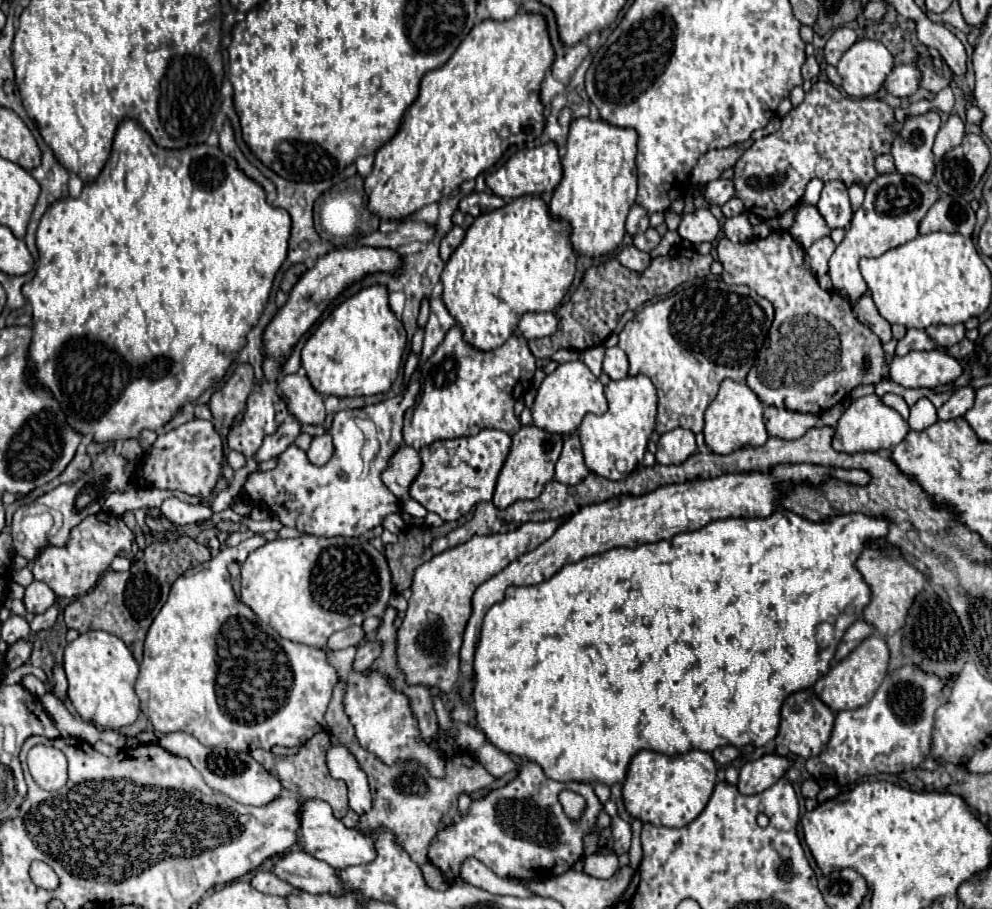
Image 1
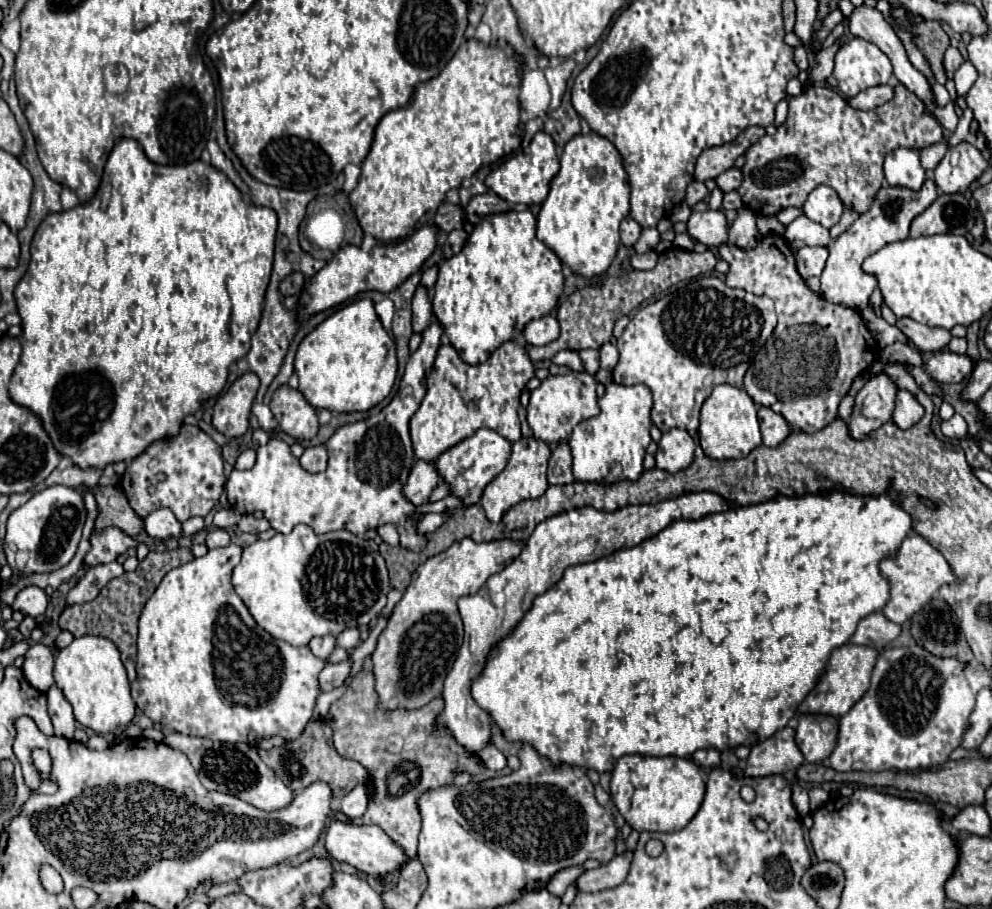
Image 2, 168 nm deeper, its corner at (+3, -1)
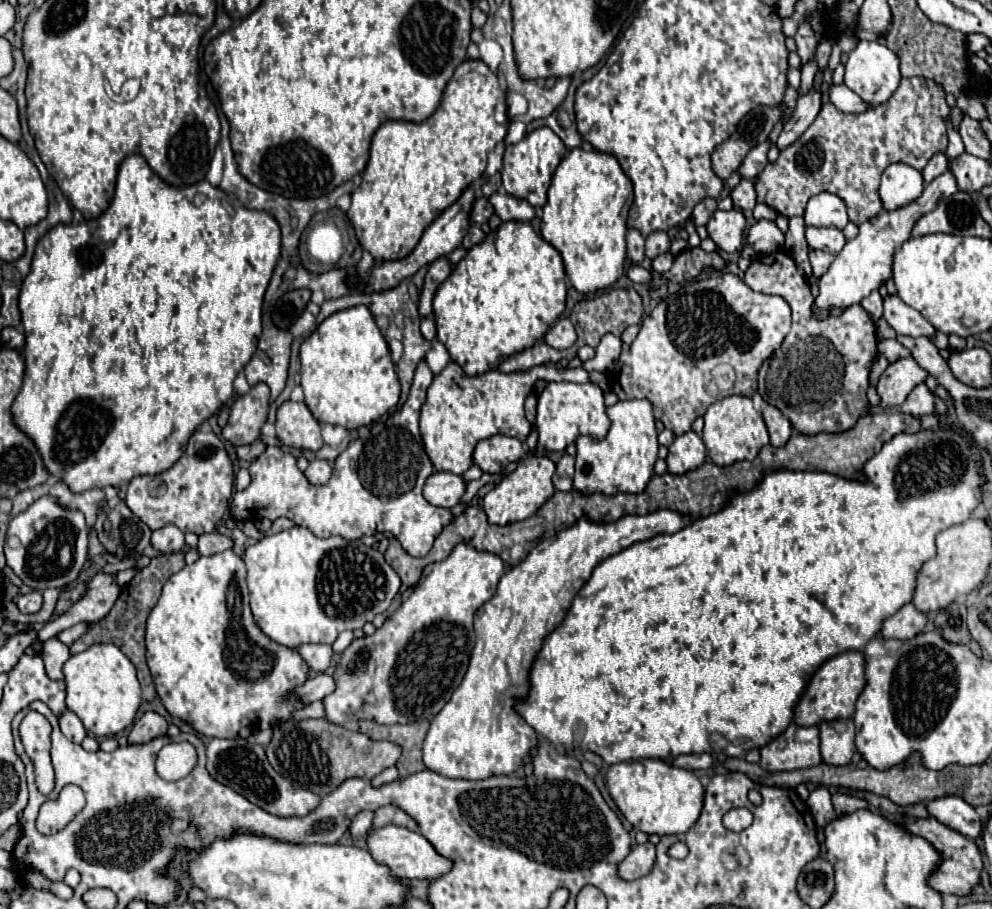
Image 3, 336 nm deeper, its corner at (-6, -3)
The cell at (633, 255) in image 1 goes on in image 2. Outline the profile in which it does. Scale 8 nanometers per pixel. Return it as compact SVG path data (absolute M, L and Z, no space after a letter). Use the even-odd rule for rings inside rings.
M651 250L651 252L645 252L645 254L633 254L631 256L631 266L635 270L651 270L657 262L657 254Z

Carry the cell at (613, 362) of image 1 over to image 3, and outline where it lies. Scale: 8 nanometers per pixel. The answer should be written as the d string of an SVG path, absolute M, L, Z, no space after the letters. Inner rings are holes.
M604 334L598 348L596 348L596 358L584 362L584 368L588 372L596 370L596 372L608 372L614 368L618 356L620 356L620 348L622 348L622 340L614 334Z

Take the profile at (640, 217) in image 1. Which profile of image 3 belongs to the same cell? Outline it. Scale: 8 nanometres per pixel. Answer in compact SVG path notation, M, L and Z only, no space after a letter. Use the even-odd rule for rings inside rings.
M630 228L626 234L626 254L634 264L644 260L644 236L634 228Z

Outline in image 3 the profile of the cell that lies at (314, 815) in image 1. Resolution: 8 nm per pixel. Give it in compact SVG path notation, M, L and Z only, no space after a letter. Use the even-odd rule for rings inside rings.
M388 824L384 828L370 830L366 842L368 842L368 850L374 856L374 860L380 862L380 864L388 864L396 878L410 878L410 880L412 878L428 878L428 880L436 880L436 878L448 874L452 870L452 864L454 864L446 856L440 856L434 850L434 846L420 832L412 832L412 830L404 828L404 826Z

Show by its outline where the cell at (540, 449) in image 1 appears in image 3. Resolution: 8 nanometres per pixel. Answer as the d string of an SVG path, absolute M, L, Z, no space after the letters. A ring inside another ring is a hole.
M524 456L518 464L518 468L508 474L500 484L496 484L486 496L484 496L484 512L488 516L490 524L496 526L506 526L518 520L526 520L530 518L556 490L552 486L552 474L554 474L556 466L548 456Z

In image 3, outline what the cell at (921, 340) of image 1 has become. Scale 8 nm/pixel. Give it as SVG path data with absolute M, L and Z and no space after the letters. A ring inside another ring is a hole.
M878 340L878 354L888 362L896 362L898 358L910 356L910 352L898 340Z

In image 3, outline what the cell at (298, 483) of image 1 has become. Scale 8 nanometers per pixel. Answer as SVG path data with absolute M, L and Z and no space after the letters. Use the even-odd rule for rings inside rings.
M422 362L414 374L408 400L398 410L400 422L396 420L396 414L394 418L386 420L384 446L380 446L380 442L372 444L372 440L368 440L368 444L366 440L360 440L360 446L358 440L350 442L344 450L348 454L350 450L360 450L364 444L364 452L358 452L354 454L354 458L348 458L350 464L356 464L356 472L344 472L344 466L342 472L338 472L338 456L334 462L332 478L324 486L312 486L296 466L296 458L292 454L284 452L278 446L266 448L250 464L250 486L234 494L230 504L230 516L238 522L256 520L256 516L264 516L268 520L286 516L298 526L306 526L314 536L320 538L342 536L346 540L358 540L360 536L388 532L400 540L402 548L410 556L426 556L434 544L434 538L448 522L452 522L450 510L432 506L422 496L424 482L430 474L434 474L434 466L424 452L424 444L418 432L418 418L432 378L434 376L430 368L426 366L426 362Z

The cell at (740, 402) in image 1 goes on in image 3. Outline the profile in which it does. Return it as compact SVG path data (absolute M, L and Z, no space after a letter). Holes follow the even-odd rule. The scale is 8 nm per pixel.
M728 396L712 404L704 414L704 432L702 432L708 458L718 466L730 466L740 460L754 460L762 446L768 444L766 424L762 414L754 410L748 396Z

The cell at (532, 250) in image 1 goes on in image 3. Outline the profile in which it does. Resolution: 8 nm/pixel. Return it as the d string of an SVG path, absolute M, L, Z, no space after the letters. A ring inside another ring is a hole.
M502 222L482 244L470 248L434 296L436 338L468 376L500 366L512 352L540 342L564 312L564 262L528 222Z

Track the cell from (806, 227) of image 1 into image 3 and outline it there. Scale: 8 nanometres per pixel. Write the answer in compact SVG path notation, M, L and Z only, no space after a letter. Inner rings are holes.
M806 228L806 240L808 240L810 248L824 250L834 256L846 244L846 238L844 238L842 230L838 230L838 228Z

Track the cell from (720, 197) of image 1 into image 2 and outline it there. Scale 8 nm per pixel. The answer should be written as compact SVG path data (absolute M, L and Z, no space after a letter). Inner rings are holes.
M729 168L729 170L725 170L719 178L715 178L715 182L717 182L717 188L723 192L723 194L727 194L727 192L731 192L731 190L737 190L739 186L741 186L741 170L737 170L737 168Z

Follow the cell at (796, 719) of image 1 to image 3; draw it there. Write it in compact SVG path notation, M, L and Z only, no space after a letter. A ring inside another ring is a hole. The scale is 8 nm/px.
M834 720L820 724L820 748L826 764L844 766L856 754L854 746L854 722Z

